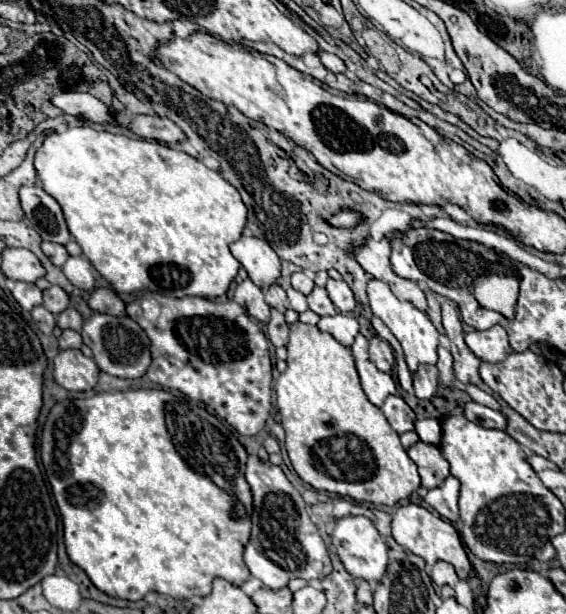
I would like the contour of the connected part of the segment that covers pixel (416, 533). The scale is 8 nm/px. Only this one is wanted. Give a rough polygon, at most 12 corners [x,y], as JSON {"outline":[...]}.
{"outline":[[404,504],[392,536],[428,566],[450,562],[460,580],[472,564],[460,534],[424,506]]}

